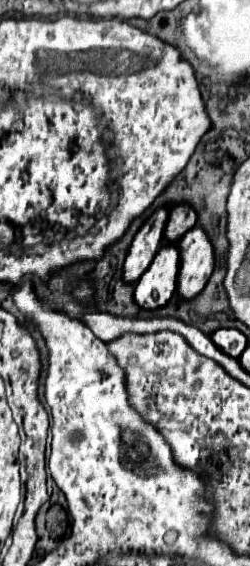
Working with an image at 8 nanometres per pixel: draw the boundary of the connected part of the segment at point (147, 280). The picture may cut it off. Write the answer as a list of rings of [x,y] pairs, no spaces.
[[[163,245],[135,285],[135,303],[149,311],[165,307],[175,293],[177,267],[179,249],[173,245]]]

